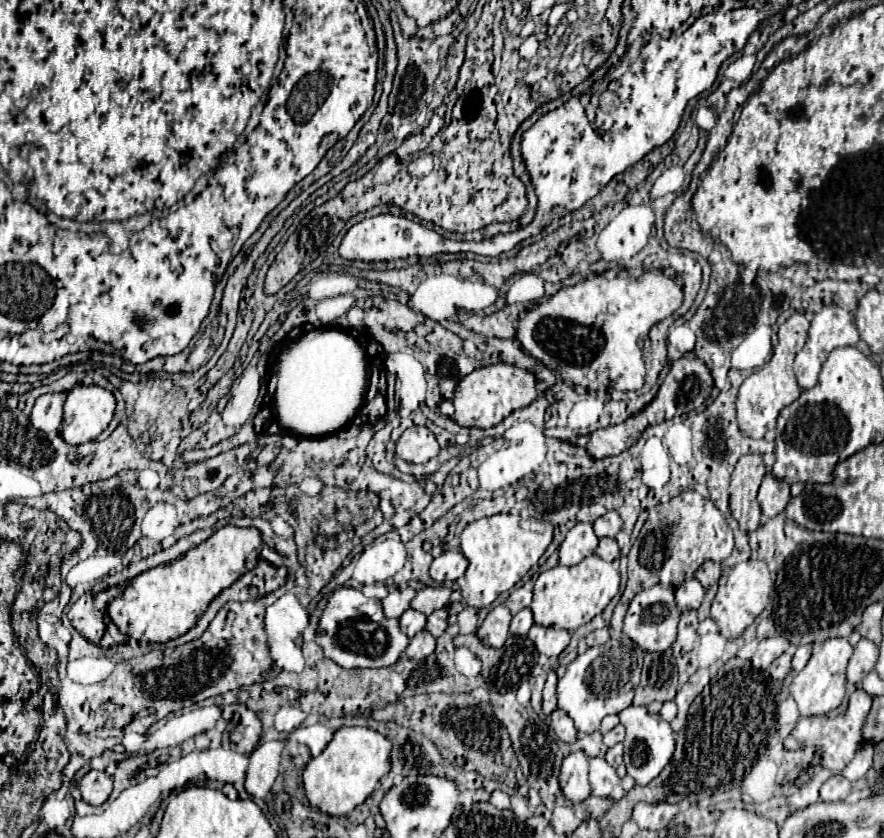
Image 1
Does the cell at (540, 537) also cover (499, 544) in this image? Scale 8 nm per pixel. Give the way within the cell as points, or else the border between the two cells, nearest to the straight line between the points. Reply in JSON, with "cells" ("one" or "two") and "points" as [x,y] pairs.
{"cells":"one","points":[[519,541]]}

